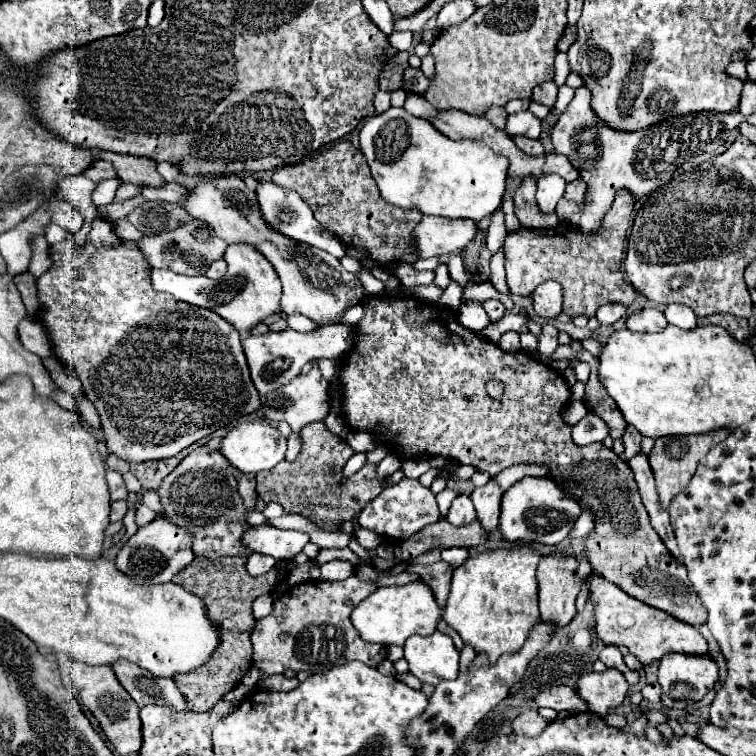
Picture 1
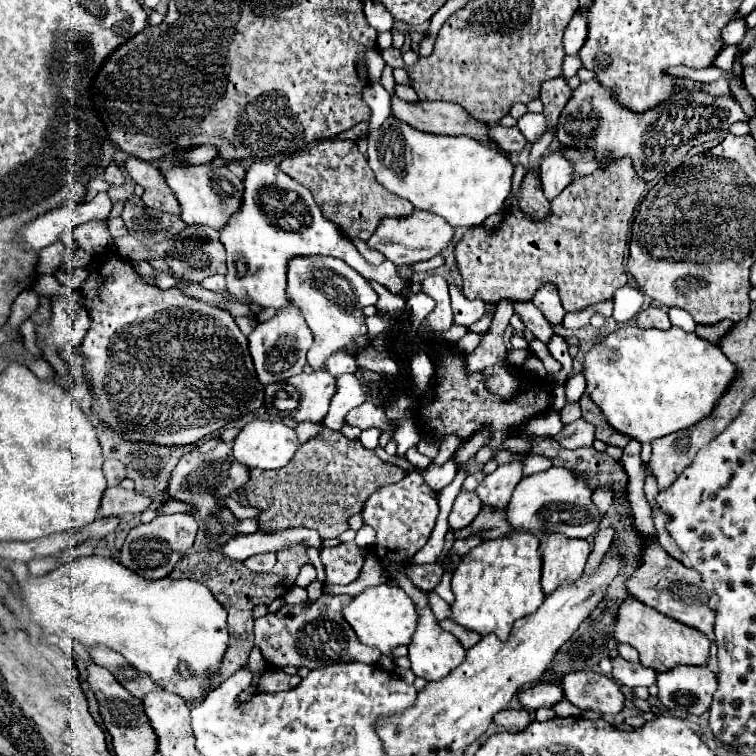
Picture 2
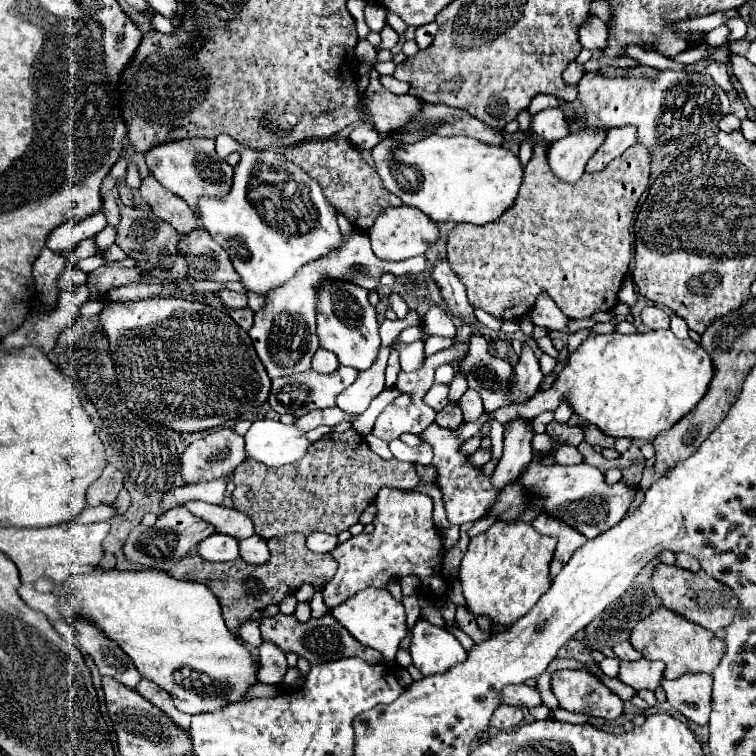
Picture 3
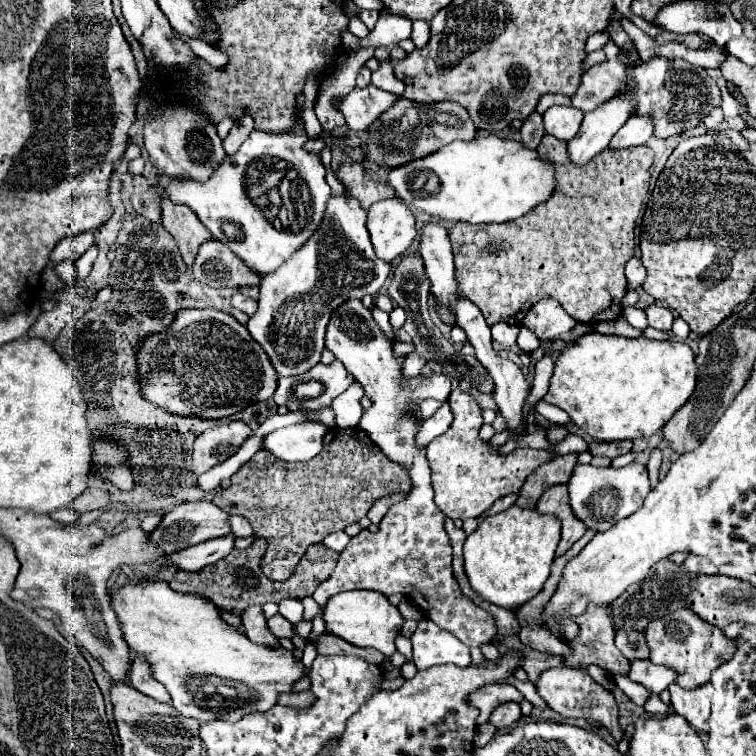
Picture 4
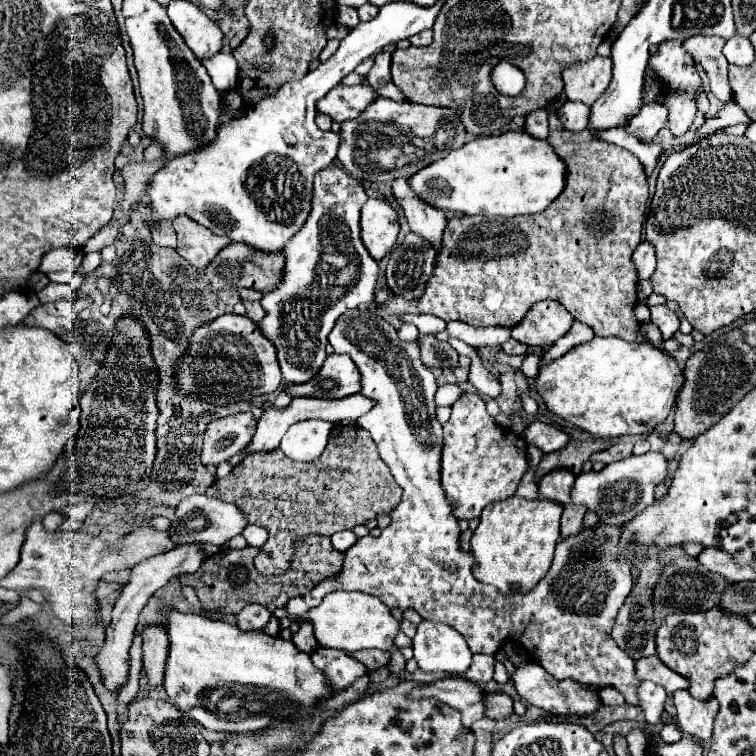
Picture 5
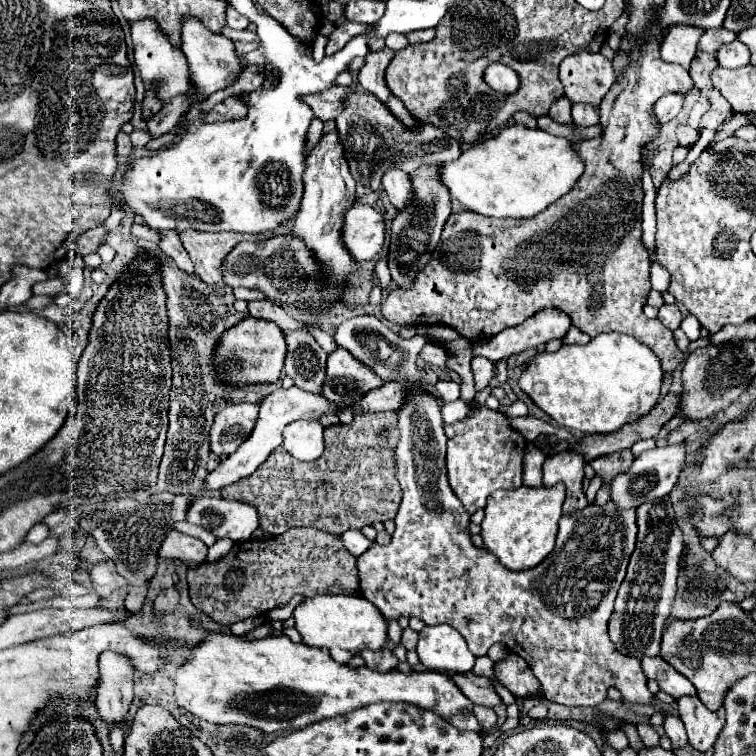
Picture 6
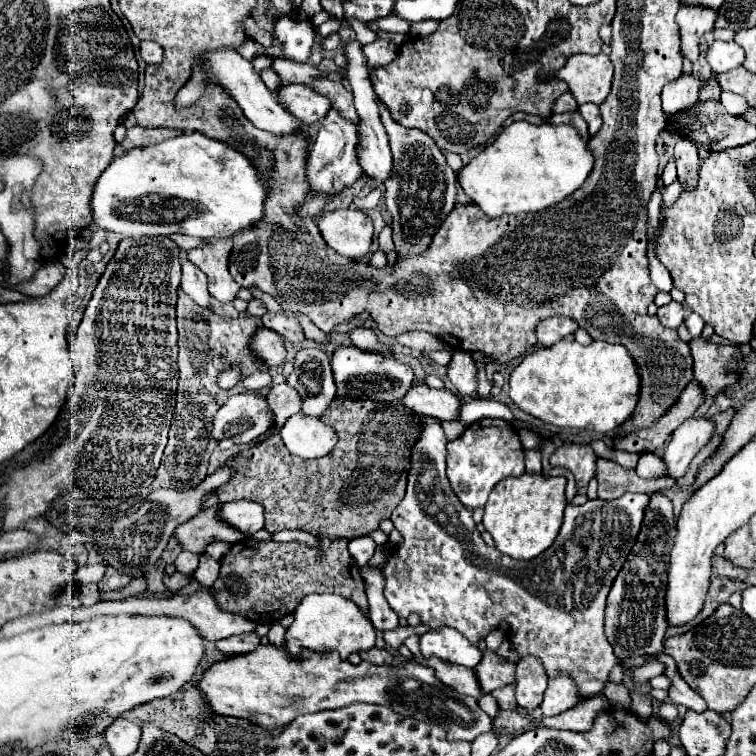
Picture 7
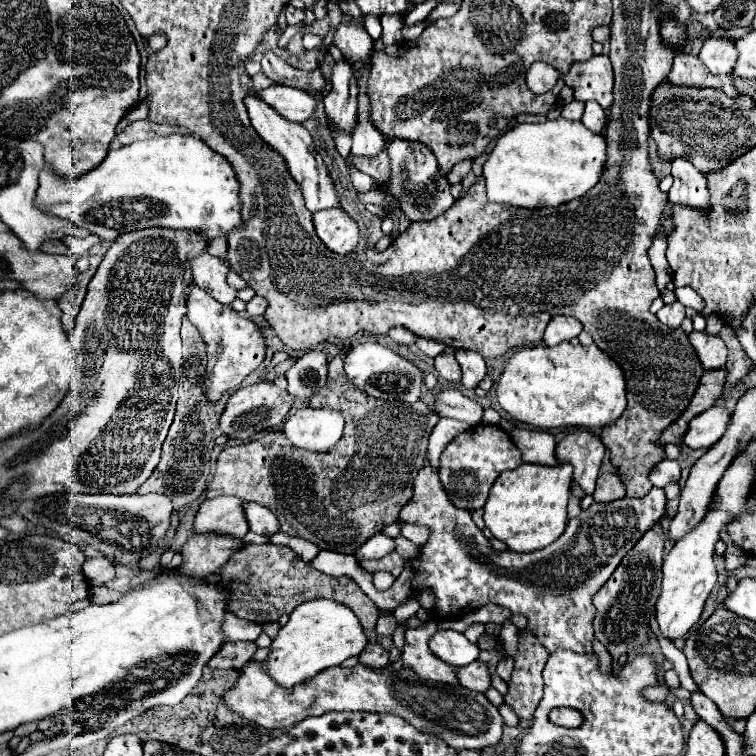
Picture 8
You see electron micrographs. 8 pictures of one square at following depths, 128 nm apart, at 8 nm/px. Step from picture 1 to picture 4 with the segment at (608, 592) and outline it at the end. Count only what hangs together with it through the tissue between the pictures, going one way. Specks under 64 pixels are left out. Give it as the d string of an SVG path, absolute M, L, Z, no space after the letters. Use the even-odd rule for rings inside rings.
M686 608L650 622L644 630L644 638L650 650L650 660L676 670L676 684L684 688L696 688L708 682L712 670L734 656L734 640L728 640L720 628L700 620L696 614L692 614L692 610Z

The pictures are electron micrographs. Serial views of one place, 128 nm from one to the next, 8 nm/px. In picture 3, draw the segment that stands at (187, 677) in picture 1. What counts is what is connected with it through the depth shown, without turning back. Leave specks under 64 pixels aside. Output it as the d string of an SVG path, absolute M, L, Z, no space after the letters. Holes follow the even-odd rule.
M300 532L270 538L270 562L264 566L250 566L242 558L236 562L208 562L198 554L190 554L174 562L168 574L176 580L194 580L206 584L222 606L228 630L238 638L238 628L250 620L252 612L268 604L280 604L286 596L294 594L302 582L310 582L318 590L318 578L330 580L336 572L336 562L330 554L314 554L306 548L306 536Z

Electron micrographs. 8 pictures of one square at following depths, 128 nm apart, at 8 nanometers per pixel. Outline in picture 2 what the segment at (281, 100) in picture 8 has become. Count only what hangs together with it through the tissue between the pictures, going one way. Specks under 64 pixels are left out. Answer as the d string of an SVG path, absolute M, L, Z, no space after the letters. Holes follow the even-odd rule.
M368 52L368 68L370 68L370 78L378 82L378 70L384 70L386 62L378 52ZM392 96L392 114L406 124L446 136L472 136L480 144L502 152L502 148L490 138L490 126L472 118L462 106L454 102L420 102L420 104L404 104L400 98Z

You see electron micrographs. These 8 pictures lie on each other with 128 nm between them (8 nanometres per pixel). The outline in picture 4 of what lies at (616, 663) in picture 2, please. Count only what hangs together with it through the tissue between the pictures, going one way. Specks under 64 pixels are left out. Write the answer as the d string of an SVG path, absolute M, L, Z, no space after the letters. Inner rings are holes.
M632 660L628 678L632 682L642 684L650 692L660 694L662 690L668 688L668 684L672 684L676 680L676 672L672 668L652 664L650 660Z

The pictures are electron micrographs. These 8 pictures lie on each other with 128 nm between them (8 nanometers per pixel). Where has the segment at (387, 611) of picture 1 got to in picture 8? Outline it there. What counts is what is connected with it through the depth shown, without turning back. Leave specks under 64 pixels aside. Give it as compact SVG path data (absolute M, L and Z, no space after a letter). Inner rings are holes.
M326 598L308 600L290 614L288 624L282 626L278 636L272 640L270 656L264 660L264 668L278 684L288 688L316 676L328 666L338 666L346 658L358 656L366 644L368 638L360 620L348 606Z

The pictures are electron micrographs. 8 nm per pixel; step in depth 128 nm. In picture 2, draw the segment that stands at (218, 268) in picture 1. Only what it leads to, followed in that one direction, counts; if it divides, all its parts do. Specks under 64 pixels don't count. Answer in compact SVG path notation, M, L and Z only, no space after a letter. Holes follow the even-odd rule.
M212 274L206 280L202 280L200 284L204 284L210 290L216 290L216 292L224 292L226 290L226 280L224 280L222 274Z

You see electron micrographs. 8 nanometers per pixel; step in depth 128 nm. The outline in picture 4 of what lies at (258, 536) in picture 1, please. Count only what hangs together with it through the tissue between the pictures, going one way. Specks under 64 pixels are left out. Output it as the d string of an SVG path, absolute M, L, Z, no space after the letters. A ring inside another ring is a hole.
M332 532L332 534L328 534L328 536L322 540L322 544L324 544L326 548L330 548L330 550L342 552L342 550L346 548L348 540L350 540L350 538L348 538L344 532ZM222 536L222 538L212 538L204 544L196 544L192 548L184 548L180 552L174 552L170 560L188 572L196 572L208 564L216 564L218 560L226 558L234 550L234 536Z

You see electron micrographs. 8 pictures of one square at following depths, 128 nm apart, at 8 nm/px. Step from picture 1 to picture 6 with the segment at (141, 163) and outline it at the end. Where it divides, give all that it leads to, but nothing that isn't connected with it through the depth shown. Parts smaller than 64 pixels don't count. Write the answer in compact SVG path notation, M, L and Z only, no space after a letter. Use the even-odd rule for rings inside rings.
M294 220L286 222L274 230L274 232L265 232L264 234L234 234L234 232L220 232L220 234L212 234L212 232L200 232L200 230L184 230L180 232L180 240L190 256L190 260L194 262L194 270L196 274L206 280L212 286L224 286L224 280L220 276L220 264L224 260L224 256L242 240L258 240L258 238L269 239L277 235L290 234L294 226Z

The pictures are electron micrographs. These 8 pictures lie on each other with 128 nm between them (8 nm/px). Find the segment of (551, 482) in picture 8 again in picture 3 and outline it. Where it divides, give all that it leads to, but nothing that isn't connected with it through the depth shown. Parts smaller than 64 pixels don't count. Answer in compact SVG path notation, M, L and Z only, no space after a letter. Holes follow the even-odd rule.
M496 522L488 532L470 540L460 566L460 584L466 600L466 612L474 618L486 616L492 624L508 626L534 608L540 596L550 588L548 566L556 540L540 536L532 524Z

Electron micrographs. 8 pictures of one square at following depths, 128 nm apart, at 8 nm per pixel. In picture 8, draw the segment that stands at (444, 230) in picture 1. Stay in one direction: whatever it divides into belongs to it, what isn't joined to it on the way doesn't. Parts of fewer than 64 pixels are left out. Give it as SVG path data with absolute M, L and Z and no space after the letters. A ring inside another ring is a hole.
M328 208L316 212L314 228L320 240L336 254L350 254L358 246L360 228L344 208Z

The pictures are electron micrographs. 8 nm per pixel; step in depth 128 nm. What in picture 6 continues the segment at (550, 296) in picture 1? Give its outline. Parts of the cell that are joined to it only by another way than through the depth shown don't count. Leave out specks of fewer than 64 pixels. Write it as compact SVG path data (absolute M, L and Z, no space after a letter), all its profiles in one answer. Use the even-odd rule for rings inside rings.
M544 308L538 310L532 318L524 320L522 324L502 330L500 334L480 344L476 342L472 346L472 352L474 356L480 354L498 362L512 354L520 354L530 348L540 348L550 340L564 338L568 328L570 328L570 318L564 312L556 308Z

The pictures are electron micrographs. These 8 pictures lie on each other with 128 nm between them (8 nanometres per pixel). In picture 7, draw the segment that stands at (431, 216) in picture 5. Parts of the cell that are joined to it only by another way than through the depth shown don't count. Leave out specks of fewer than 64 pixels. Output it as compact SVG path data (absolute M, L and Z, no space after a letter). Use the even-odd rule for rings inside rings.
M358 40L344 44L346 56L348 56L346 80L352 86L354 104L356 104L358 116L360 116L360 126L358 126L358 132L360 132L358 164L362 166L362 170L370 178L376 178L376 182L384 184L392 176L392 150L390 150L390 144L388 144L388 134L384 132L384 126L380 122L380 114L378 114L378 106L376 106L376 94L374 94L374 88L372 88L372 84L368 80L368 70L366 70L366 64L364 64L364 56L360 56L360 48L362 48L362 44Z

